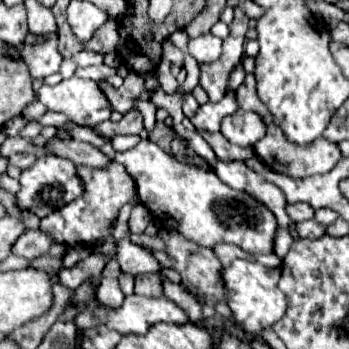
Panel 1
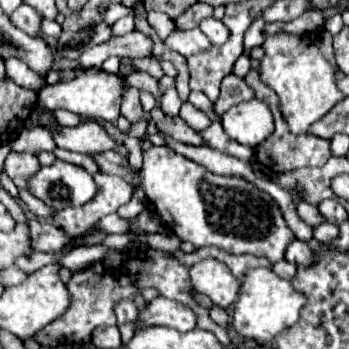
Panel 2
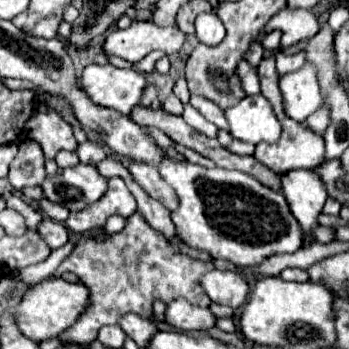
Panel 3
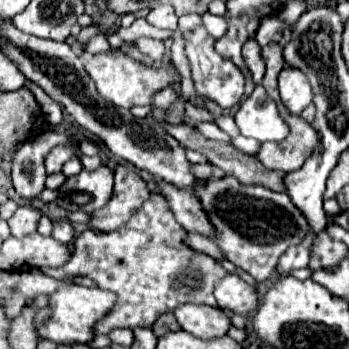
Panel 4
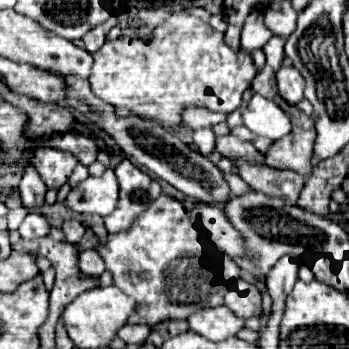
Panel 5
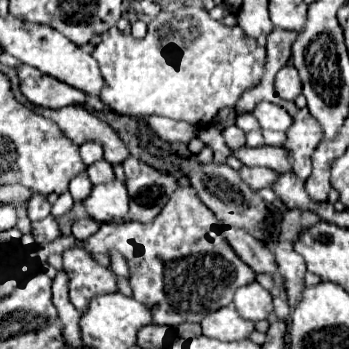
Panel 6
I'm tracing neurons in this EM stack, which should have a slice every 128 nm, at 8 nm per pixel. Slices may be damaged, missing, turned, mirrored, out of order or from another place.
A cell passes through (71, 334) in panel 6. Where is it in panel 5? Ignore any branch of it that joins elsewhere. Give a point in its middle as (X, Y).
(65, 345)

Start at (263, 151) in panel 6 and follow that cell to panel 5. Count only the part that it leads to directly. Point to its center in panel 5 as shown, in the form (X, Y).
(232, 147)

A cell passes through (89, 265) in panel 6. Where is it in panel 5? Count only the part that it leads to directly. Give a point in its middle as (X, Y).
(63, 256)

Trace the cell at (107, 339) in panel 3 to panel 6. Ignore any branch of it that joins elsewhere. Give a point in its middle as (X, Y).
(153, 336)

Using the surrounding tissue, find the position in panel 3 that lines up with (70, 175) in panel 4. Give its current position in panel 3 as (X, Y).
(70, 175)

